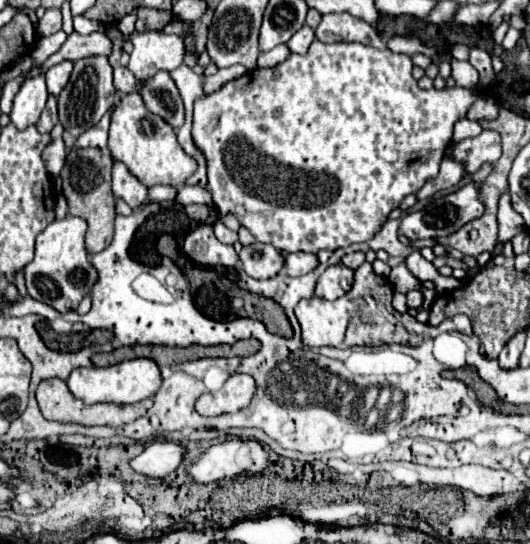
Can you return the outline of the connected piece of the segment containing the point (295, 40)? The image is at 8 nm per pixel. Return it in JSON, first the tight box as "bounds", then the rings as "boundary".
{"bounds":[286,25,314,53],"boundary":[[[304,25],[300,31],[296,31],[290,37],[290,41],[286,45],[288,45],[288,49],[292,53],[304,53],[304,51],[308,51],[308,47],[310,47],[312,41],[314,41],[314,29],[310,29],[308,25]]]}

